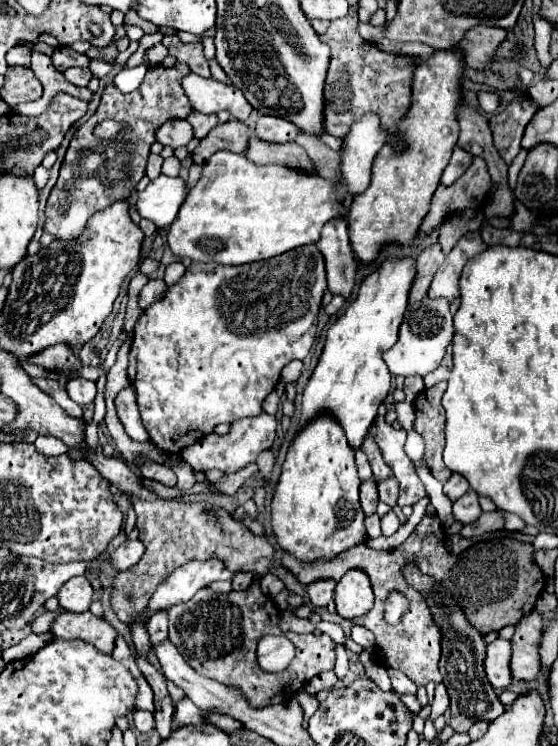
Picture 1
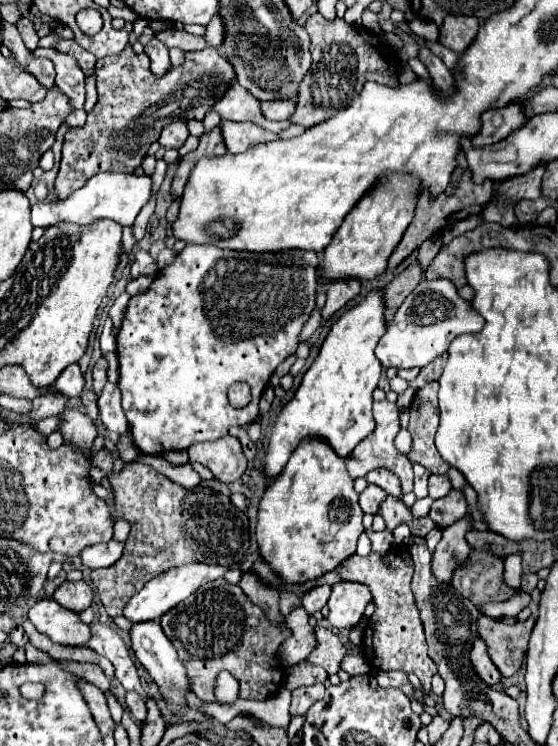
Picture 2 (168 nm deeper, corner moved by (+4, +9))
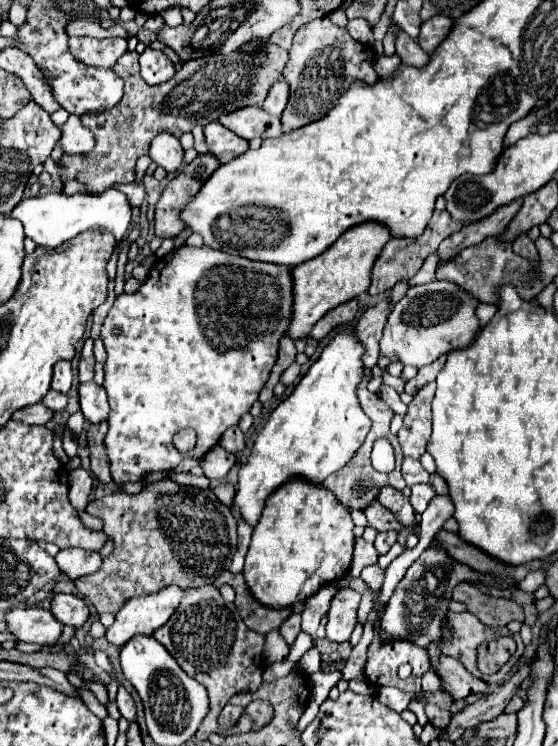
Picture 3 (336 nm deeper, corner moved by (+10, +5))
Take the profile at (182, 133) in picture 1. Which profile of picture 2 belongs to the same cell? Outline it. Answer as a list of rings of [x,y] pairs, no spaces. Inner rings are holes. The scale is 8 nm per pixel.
[[[173,122],[173,124],[169,124],[169,126],[165,126],[165,128],[161,130],[161,136],[159,136],[157,142],[159,142],[161,148],[165,148],[165,150],[169,150],[169,148],[179,150],[179,148],[185,144],[187,136],[189,136],[189,130],[187,130],[185,122]]]

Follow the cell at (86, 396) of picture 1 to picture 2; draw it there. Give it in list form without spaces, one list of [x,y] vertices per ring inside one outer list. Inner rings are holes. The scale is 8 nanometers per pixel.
[[[79,364],[67,366],[67,368],[61,372],[59,380],[55,380],[55,388],[57,388],[59,392],[71,396],[71,398],[79,398],[81,390],[83,390],[83,384],[85,384],[85,380],[83,380],[83,374],[81,374],[81,370],[79,370]]]

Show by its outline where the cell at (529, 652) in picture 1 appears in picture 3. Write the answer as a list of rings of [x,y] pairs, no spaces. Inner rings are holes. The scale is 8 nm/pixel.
[[[449,612],[449,624],[451,624],[451,628],[453,628],[453,638],[451,638],[451,640],[449,640],[449,642],[445,642],[445,644],[443,644],[443,654],[447,654],[447,656],[453,656],[453,658],[457,658],[457,660],[461,660],[461,662],[463,662],[463,664],[465,664],[465,668],[469,668],[469,672],[475,672],[475,676],[477,676],[477,678],[483,678],[483,680],[487,680],[487,682],[489,682],[489,684],[501,684],[501,682],[503,682],[503,680],[505,680],[505,678],[507,678],[507,674],[509,674],[509,670],[511,670],[511,668],[513,668],[513,666],[515,666],[515,662],[517,662],[517,660],[519,660],[519,658],[521,658],[521,654],[523,654],[523,648],[525,648],[525,646],[523,646],[523,642],[521,642],[521,636],[519,636],[519,634],[511,634],[511,632],[509,632],[509,630],[507,630],[507,628],[495,628],[495,626],[485,626],[485,624],[483,624],[483,622],[481,622],[481,620],[479,620],[479,618],[477,618],[477,616],[475,616],[475,614],[471,614],[471,612],[463,612],[463,614],[453,614],[453,612]],[[499,636],[513,636],[513,638],[515,638],[515,642],[517,642],[517,654],[513,654],[513,656],[517,656],[517,658],[513,658],[513,666],[503,666],[503,668],[501,668],[501,670],[499,670],[499,672],[497,672],[497,674],[491,674],[491,676],[483,676],[483,674],[481,674],[481,672],[479,672],[479,668],[477,668],[477,648],[479,648],[479,646],[481,646],[481,644],[483,644],[483,642],[485,642],[485,640],[493,640],[493,638],[499,638]]]

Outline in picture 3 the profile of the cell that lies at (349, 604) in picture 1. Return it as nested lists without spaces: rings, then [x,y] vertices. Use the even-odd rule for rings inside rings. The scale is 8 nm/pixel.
[[[339,590],[331,600],[331,608],[327,612],[327,640],[331,642],[347,642],[355,624],[357,624],[357,606],[361,594]]]

